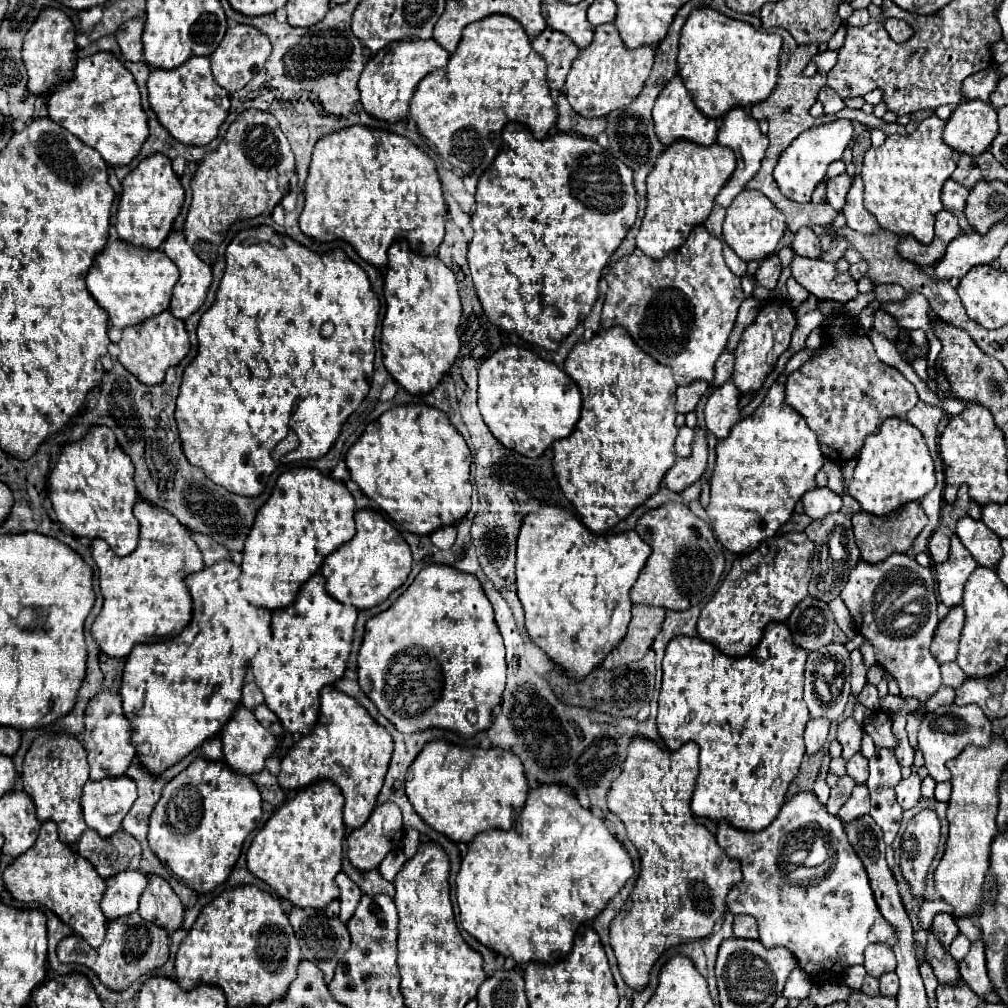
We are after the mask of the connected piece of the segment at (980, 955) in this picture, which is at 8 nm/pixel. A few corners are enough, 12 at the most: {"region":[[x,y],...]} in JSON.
{"region":[[973,943],[961,979],[981,997],[993,993],[985,947]]}

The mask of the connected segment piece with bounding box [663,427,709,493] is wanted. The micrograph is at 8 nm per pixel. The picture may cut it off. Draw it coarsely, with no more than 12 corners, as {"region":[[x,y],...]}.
{"region":[[695,427],[691,457],[677,457],[665,475],[671,491],[699,481],[709,457],[707,431]]}

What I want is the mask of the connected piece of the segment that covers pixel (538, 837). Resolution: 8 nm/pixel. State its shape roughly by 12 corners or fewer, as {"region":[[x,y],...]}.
{"region":[[557,783],[467,845],[459,923],[555,963],[631,875]]}

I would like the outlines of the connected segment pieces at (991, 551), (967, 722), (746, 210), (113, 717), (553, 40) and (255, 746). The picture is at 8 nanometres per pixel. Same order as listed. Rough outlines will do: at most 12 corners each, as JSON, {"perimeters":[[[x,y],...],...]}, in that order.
{"perimeters":[[[981,519],[957,521],[957,535],[979,565],[997,567],[1001,539]],[[977,705],[927,713],[919,749],[929,775],[951,779],[947,761],[967,745],[991,745]],[[759,191],[727,207],[723,239],[743,261],[771,255],[785,217]],[[119,691],[85,709],[91,779],[119,777],[135,759]],[[547,27],[531,47],[547,63],[549,89],[561,91],[579,49]],[[243,705],[221,729],[225,763],[259,773],[277,747]]]}

